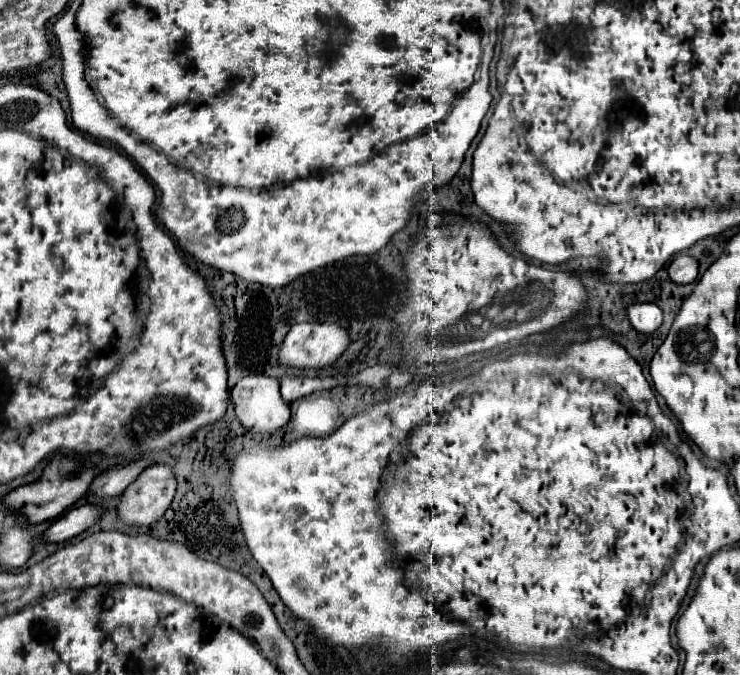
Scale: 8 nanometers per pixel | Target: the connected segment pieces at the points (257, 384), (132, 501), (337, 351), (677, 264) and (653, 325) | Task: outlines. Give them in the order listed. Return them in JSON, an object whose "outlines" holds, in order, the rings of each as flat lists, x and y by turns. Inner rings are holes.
{"outlines":[[[246,375,232,389,236,417,250,431,274,433,290,419,290,405,280,395,278,379]],[[156,463,140,473,122,493,118,515,124,523,134,527,150,525,170,507,176,491,176,475,170,465]],[[296,323,280,347,280,363,296,369,320,369,332,365,348,345,348,331,336,323]],[[676,255,668,267,668,275,676,285,690,285,698,277,698,261,688,255]],[[634,303,628,307,630,323,640,333,654,333,662,325,662,309,656,303]]]}

